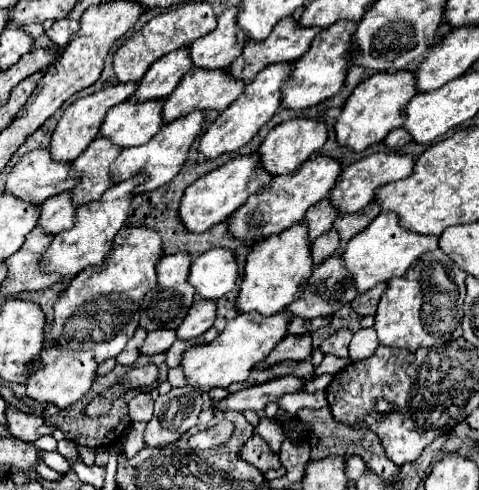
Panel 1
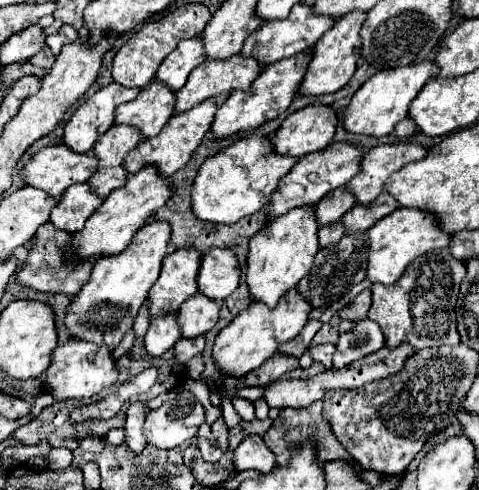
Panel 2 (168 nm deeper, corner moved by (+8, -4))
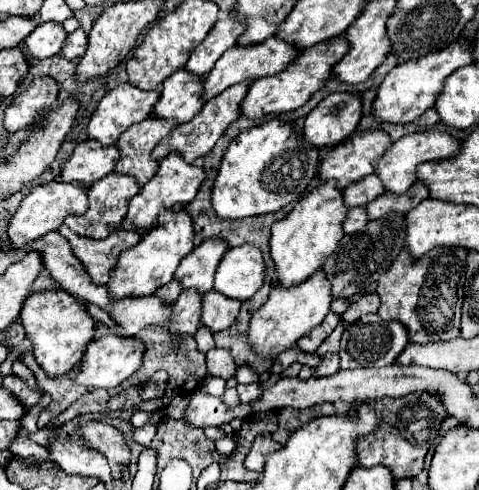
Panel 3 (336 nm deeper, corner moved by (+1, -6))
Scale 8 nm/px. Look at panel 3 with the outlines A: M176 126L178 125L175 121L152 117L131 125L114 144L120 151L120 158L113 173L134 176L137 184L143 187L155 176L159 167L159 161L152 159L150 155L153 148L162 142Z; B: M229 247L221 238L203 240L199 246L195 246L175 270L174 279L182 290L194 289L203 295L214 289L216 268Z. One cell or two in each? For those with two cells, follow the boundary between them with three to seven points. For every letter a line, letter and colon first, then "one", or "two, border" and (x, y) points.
A: one
B: one

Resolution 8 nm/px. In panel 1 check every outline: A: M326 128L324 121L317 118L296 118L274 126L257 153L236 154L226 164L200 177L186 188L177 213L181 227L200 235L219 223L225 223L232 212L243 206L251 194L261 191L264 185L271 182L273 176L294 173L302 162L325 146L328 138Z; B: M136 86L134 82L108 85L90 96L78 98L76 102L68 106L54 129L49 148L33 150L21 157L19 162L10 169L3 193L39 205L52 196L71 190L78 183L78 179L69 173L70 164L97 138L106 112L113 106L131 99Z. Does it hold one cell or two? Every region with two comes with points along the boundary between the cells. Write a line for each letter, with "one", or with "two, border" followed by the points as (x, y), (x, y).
A: two, border (258, 152), (260, 165), (272, 176)
B: two, border (47, 148), (50, 156), (55, 161), (69, 165)

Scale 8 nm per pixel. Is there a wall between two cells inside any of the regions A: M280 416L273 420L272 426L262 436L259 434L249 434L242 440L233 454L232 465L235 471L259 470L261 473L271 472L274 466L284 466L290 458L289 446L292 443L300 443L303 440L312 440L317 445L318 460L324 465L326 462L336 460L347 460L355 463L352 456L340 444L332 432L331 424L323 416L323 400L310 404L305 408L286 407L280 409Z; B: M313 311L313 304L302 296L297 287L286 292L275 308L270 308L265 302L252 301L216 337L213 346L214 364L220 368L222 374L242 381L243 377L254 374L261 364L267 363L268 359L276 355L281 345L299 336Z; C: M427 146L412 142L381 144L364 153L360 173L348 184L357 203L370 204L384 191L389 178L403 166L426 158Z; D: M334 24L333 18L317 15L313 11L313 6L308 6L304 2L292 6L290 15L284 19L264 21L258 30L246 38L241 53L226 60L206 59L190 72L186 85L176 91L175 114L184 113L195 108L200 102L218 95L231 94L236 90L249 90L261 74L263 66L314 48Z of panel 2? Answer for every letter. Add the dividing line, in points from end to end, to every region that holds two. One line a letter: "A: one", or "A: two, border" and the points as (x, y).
A: two, border (262, 436), (265, 445), (273, 453), (277, 465)
B: one
C: one
D: two, border (241, 52), (243, 55), (253, 57), (261, 67)

